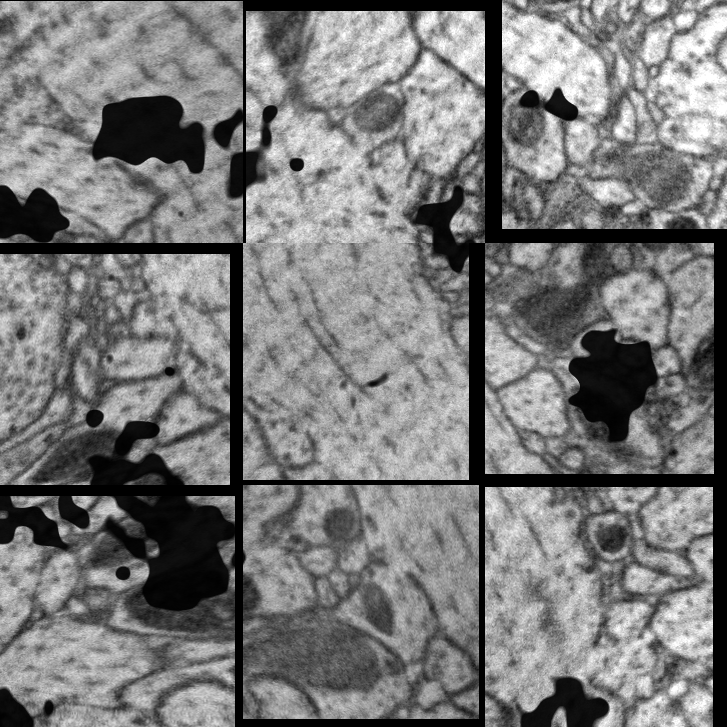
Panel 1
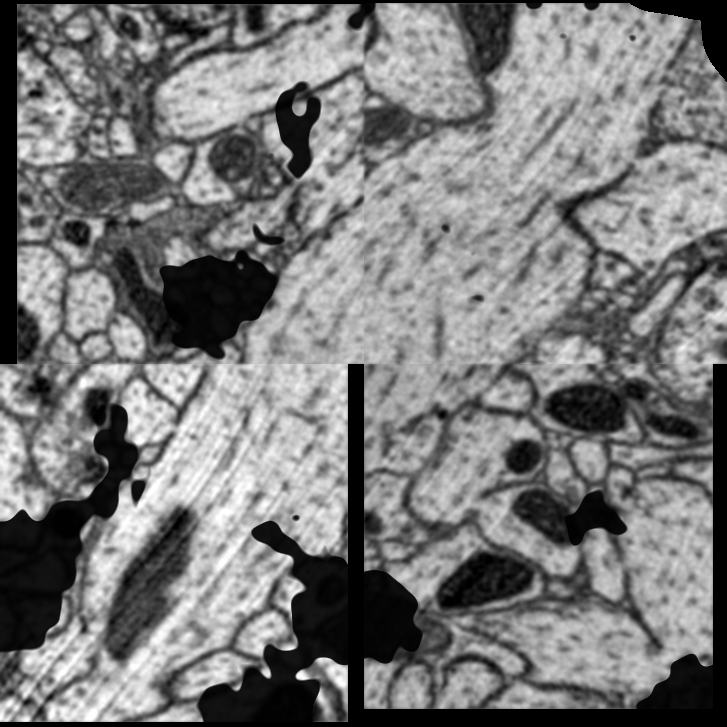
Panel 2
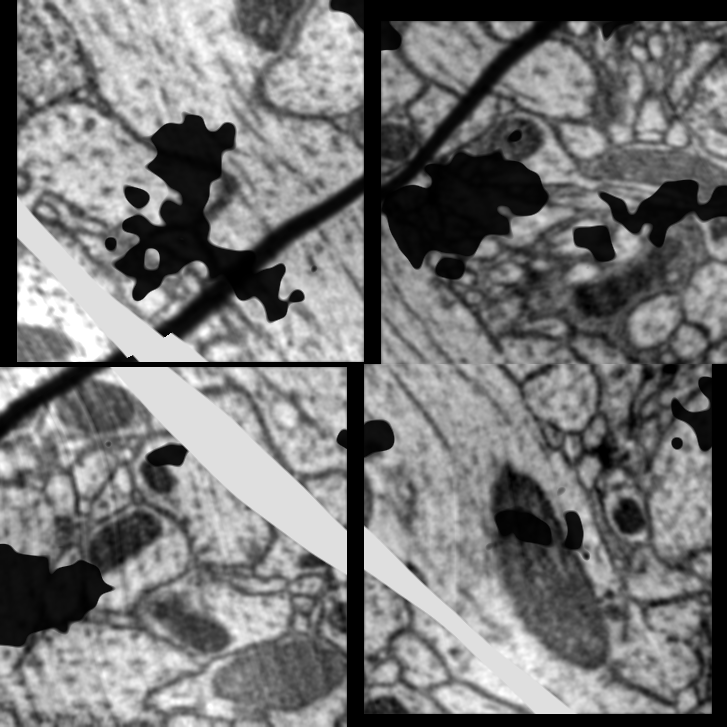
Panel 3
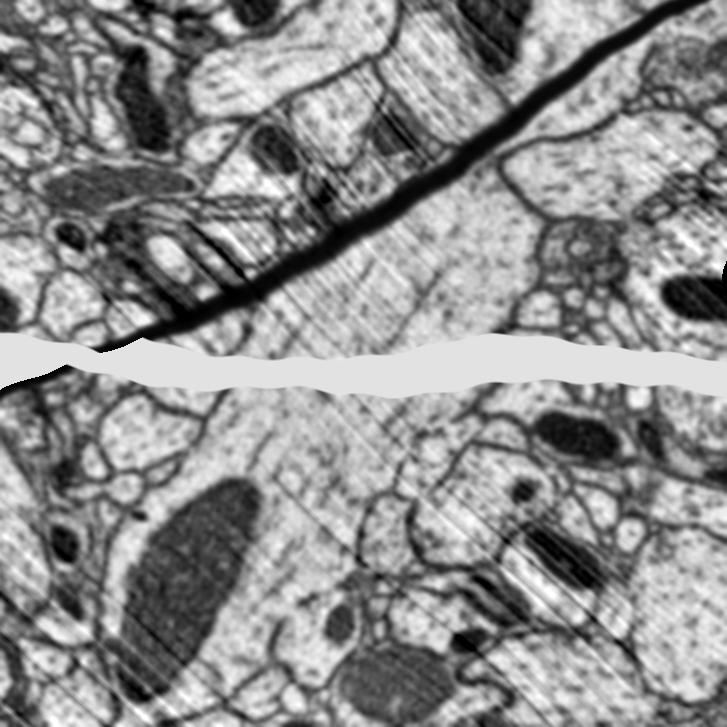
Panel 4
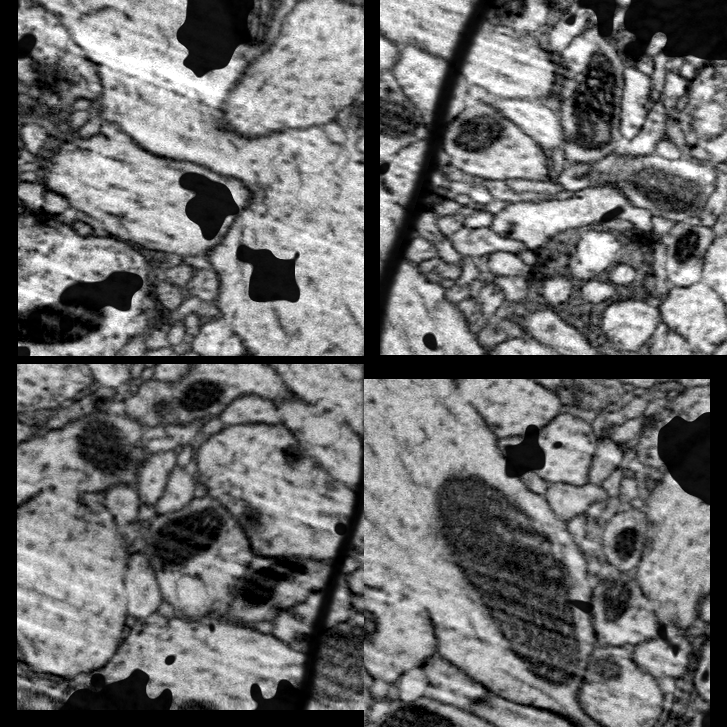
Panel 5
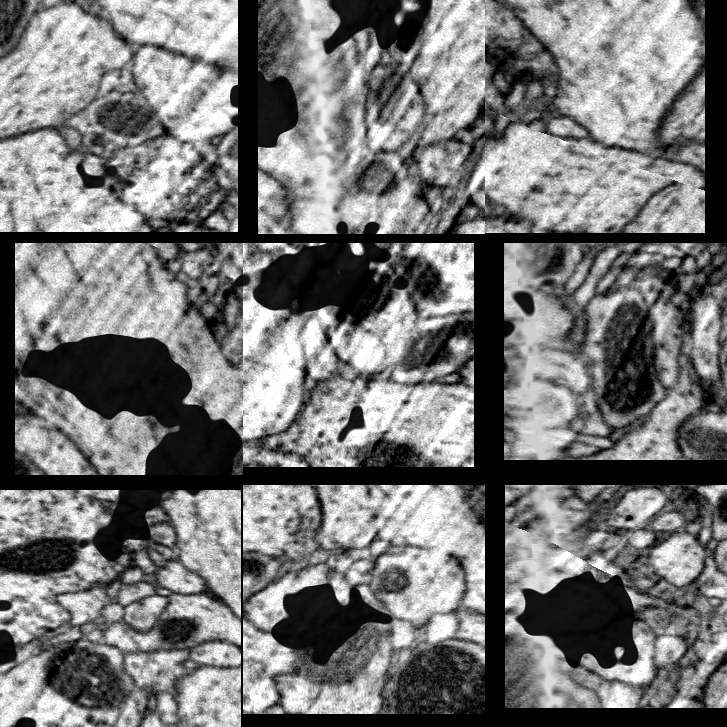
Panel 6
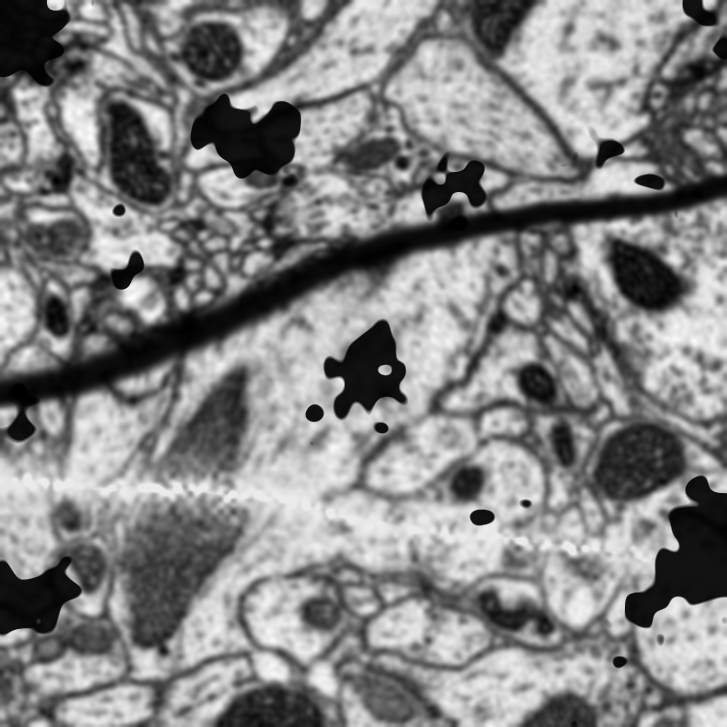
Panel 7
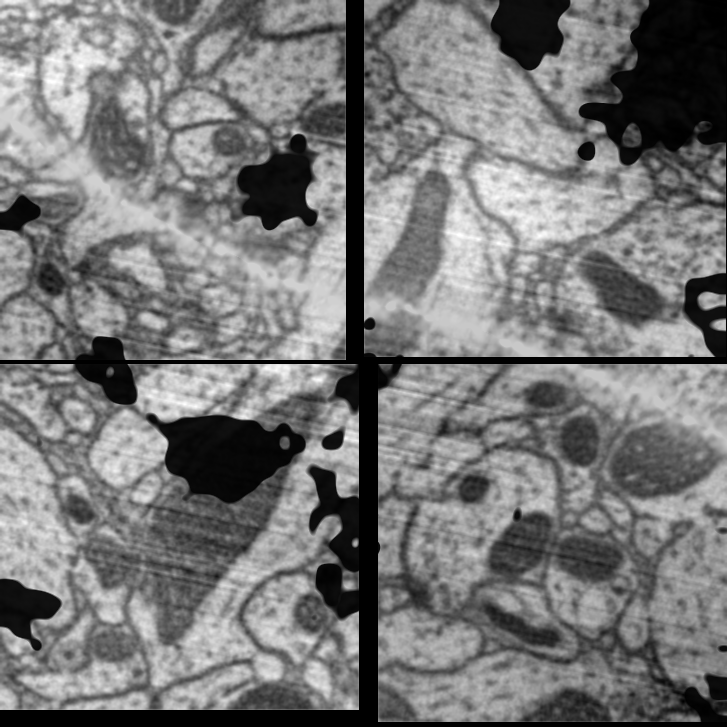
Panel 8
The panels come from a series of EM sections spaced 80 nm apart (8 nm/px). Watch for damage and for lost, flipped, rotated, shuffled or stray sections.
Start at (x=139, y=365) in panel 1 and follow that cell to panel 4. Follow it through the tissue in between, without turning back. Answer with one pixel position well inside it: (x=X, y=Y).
(x=542, y=310)

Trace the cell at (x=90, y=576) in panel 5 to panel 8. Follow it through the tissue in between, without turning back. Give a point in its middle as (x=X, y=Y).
(x=718, y=600)

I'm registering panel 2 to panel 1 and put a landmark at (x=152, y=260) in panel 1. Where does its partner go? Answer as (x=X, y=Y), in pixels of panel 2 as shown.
(x=582, y=275)

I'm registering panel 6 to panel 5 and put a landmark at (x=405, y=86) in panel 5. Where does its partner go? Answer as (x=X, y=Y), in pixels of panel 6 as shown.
(x=142, y=86)

